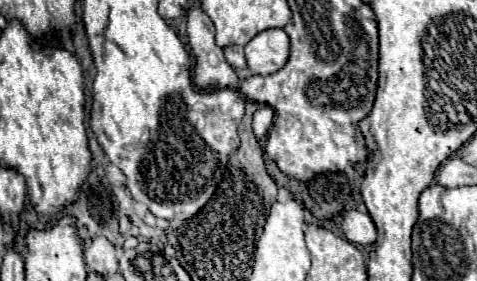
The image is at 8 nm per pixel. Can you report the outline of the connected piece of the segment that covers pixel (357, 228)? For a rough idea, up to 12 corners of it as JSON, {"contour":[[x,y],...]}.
{"contour":[[357,209],[345,213],[341,231],[351,243],[377,239],[373,219]]}

